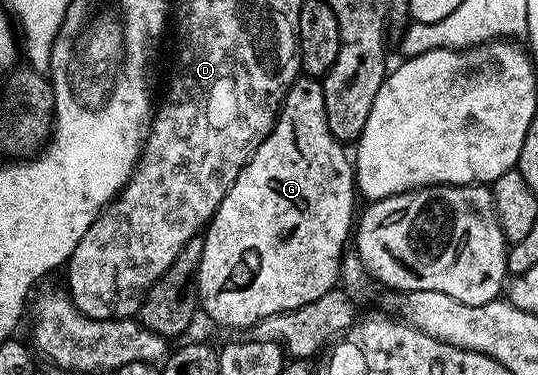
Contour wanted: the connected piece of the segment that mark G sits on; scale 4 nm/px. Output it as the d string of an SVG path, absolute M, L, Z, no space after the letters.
M299 78L295 80L288 94L282 100L282 106L278 110L278 117L264 142L252 154L252 158L240 170L236 182L226 191L226 197L220 202L216 214L204 229L202 241L202 257L196 277L196 291L201 311L206 311L210 320L215 320L222 328L246 328L253 329L261 320L267 320L269 316L275 316L281 312L291 312L308 302L316 302L316 298L324 298L324 294L335 291L334 284L344 272L344 255L346 239L351 239L352 229L356 224L356 210L354 214L354 194L356 195L356 181L354 178L354 165L351 157L346 157L343 145L334 137L332 130L328 130L328 118L324 110L324 90L321 83L314 78Z

